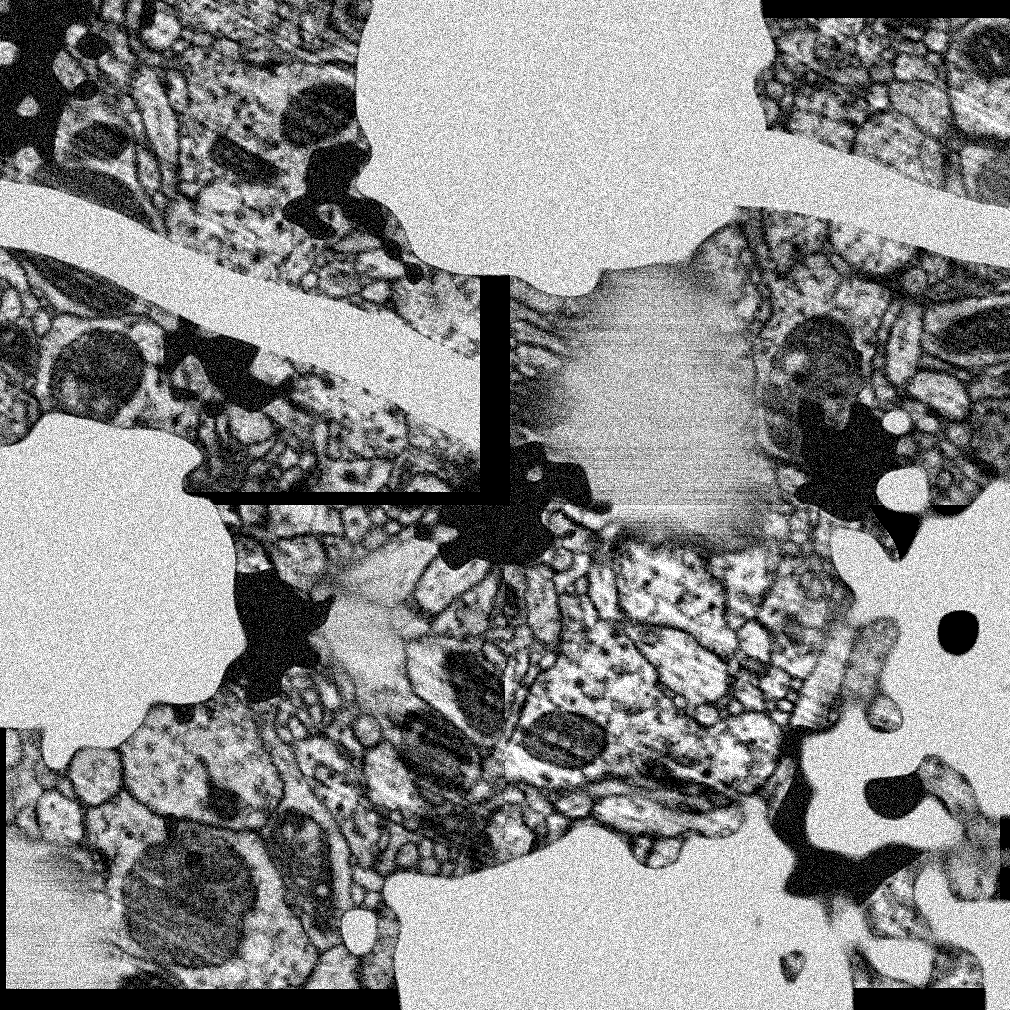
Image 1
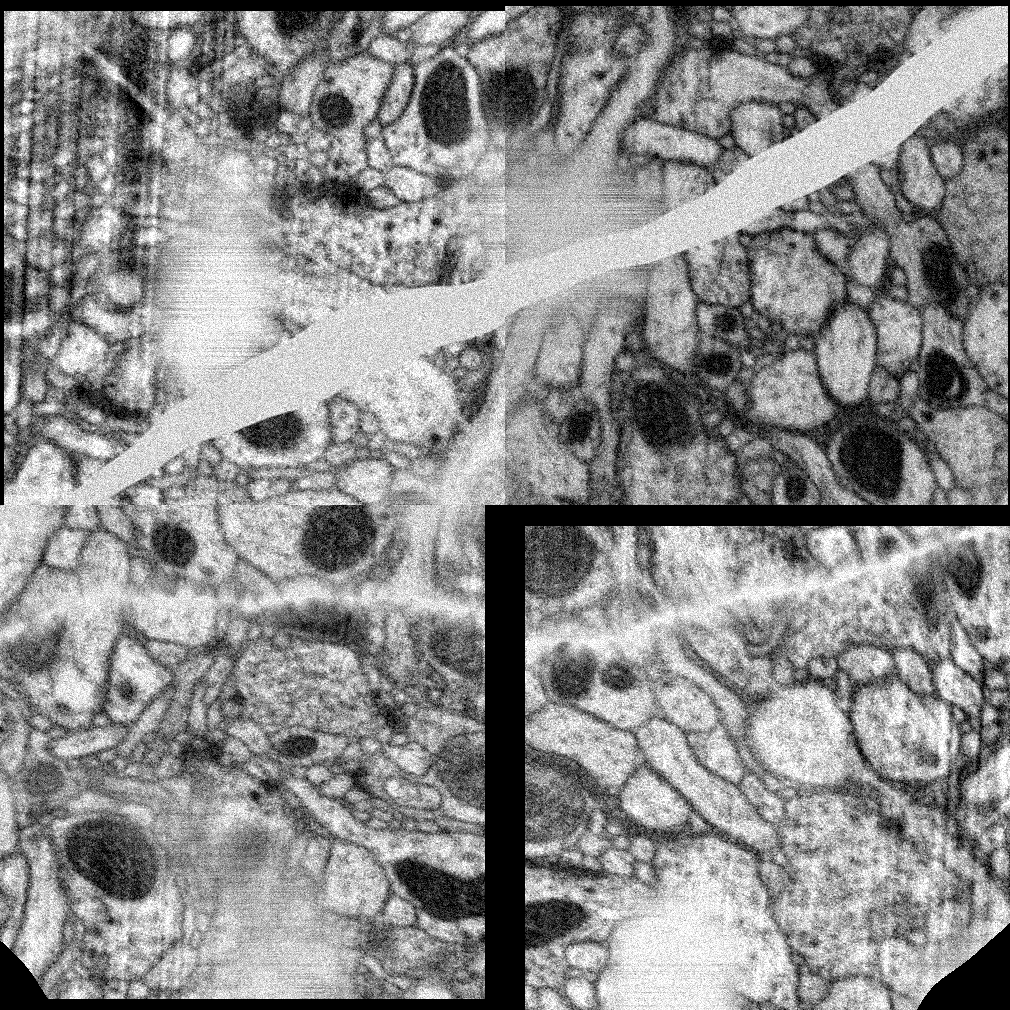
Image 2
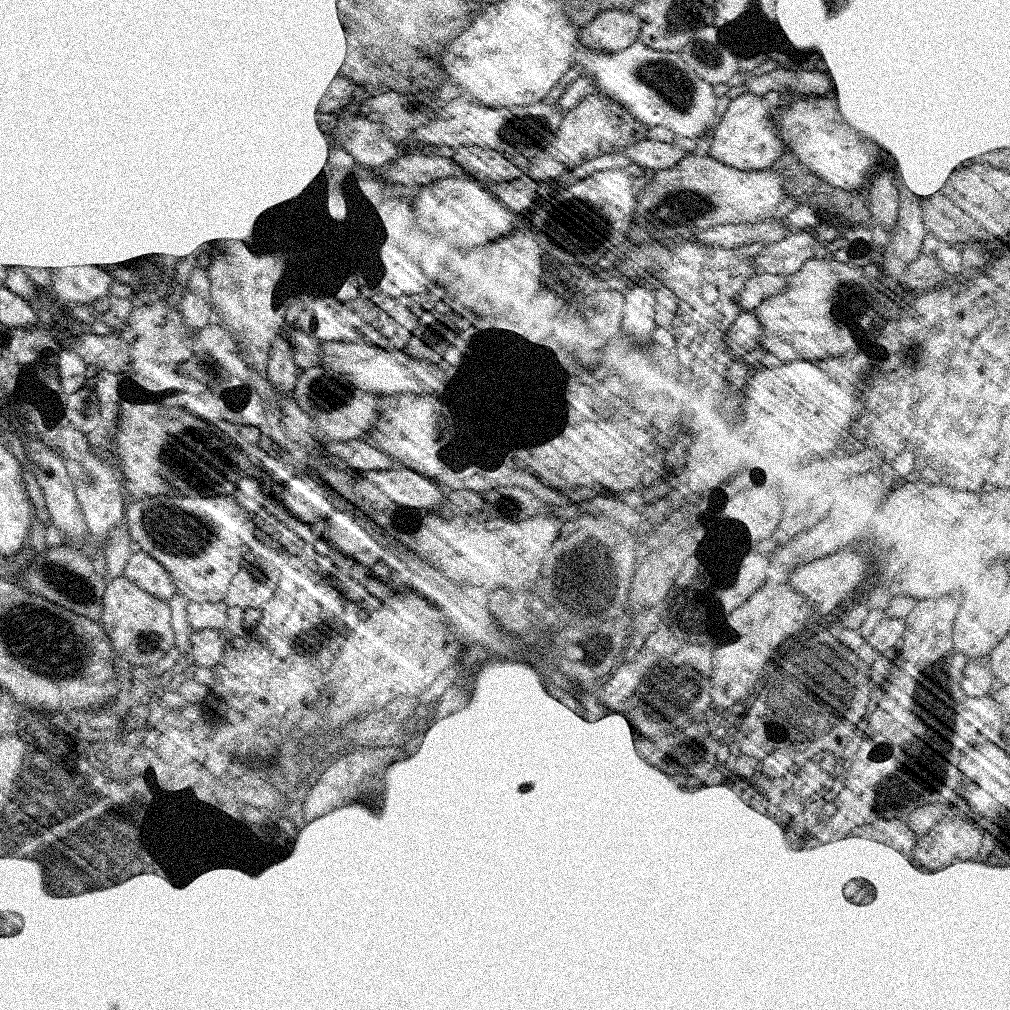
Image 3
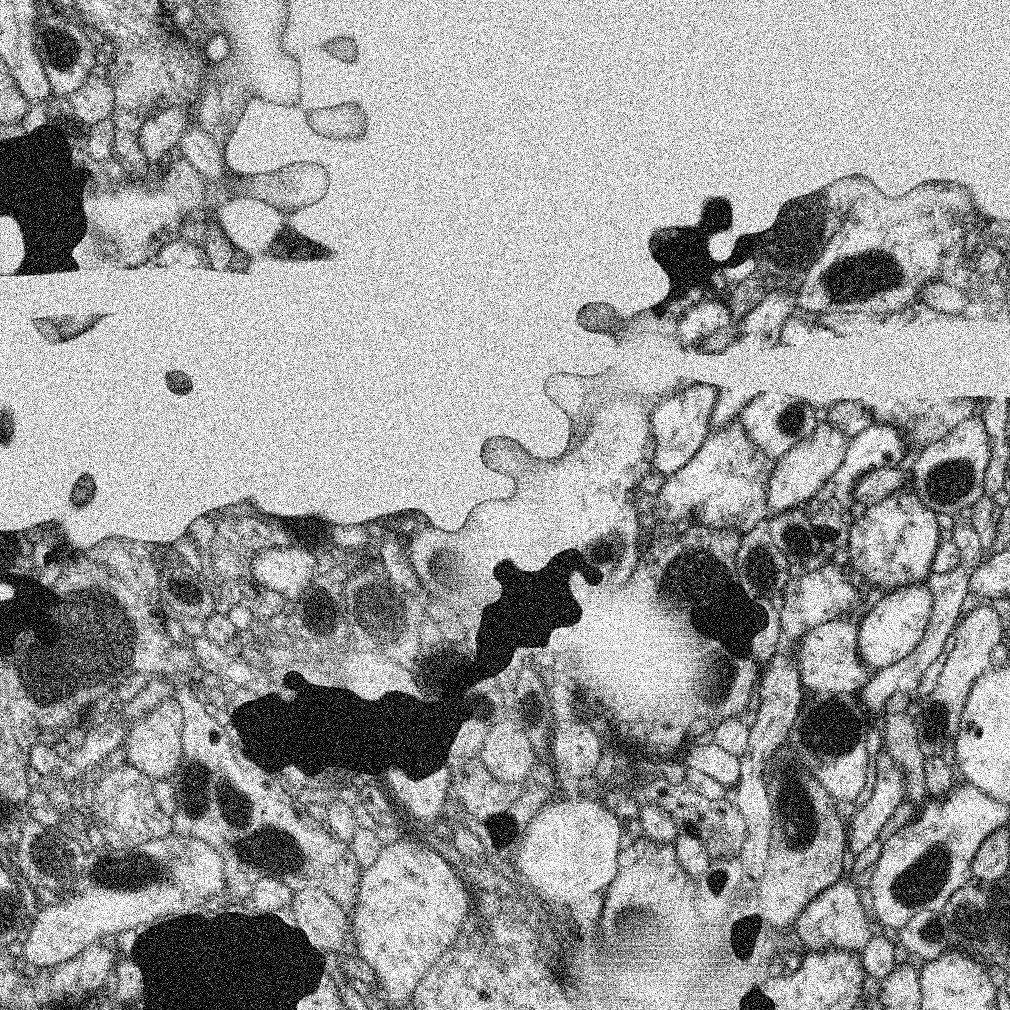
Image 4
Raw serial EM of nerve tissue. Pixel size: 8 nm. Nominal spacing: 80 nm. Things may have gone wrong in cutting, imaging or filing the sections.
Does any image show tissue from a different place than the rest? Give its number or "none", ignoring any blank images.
1

